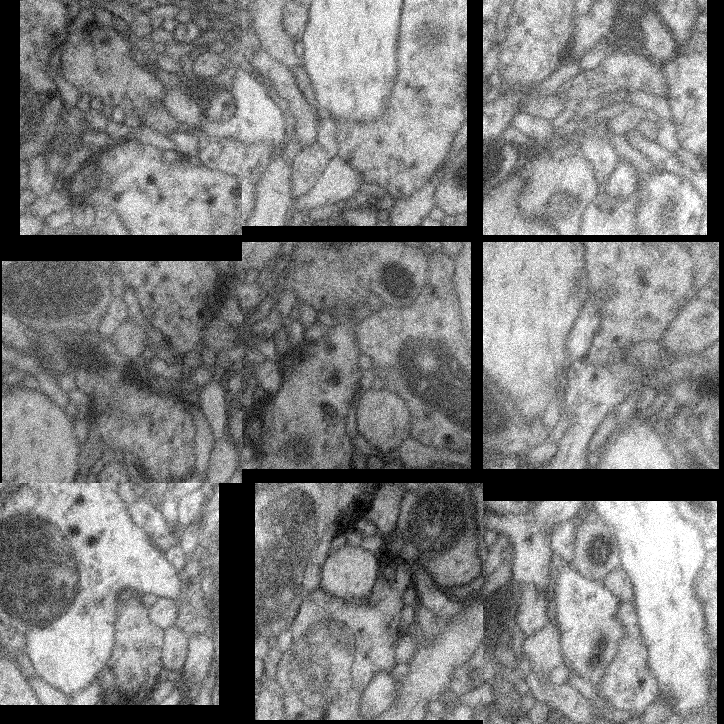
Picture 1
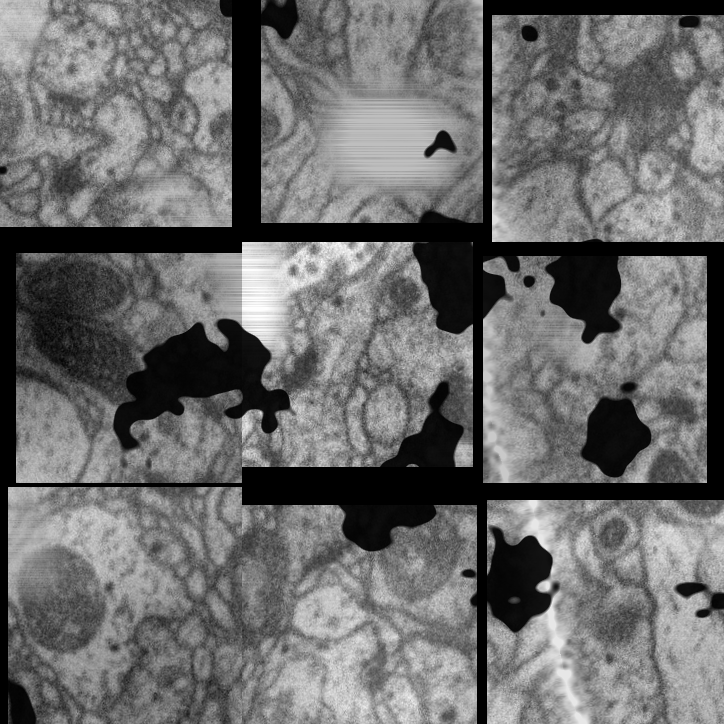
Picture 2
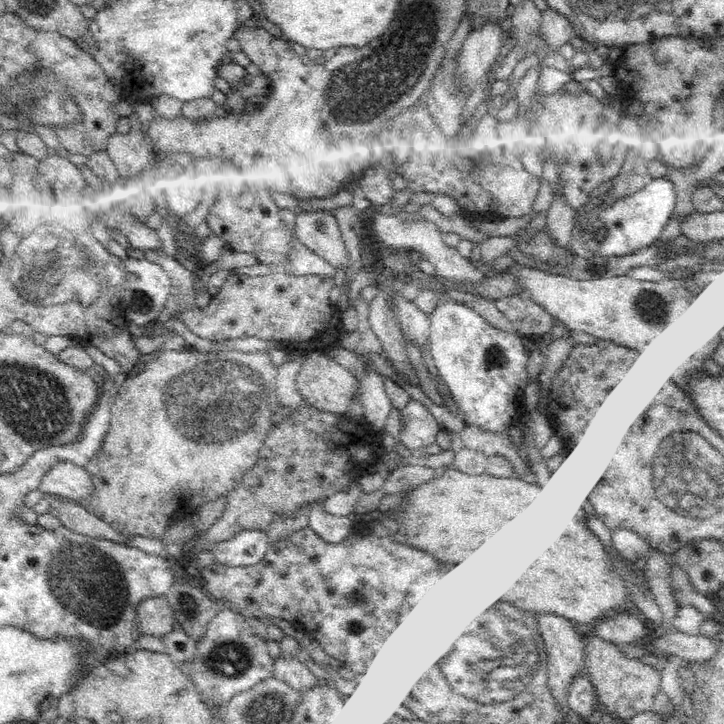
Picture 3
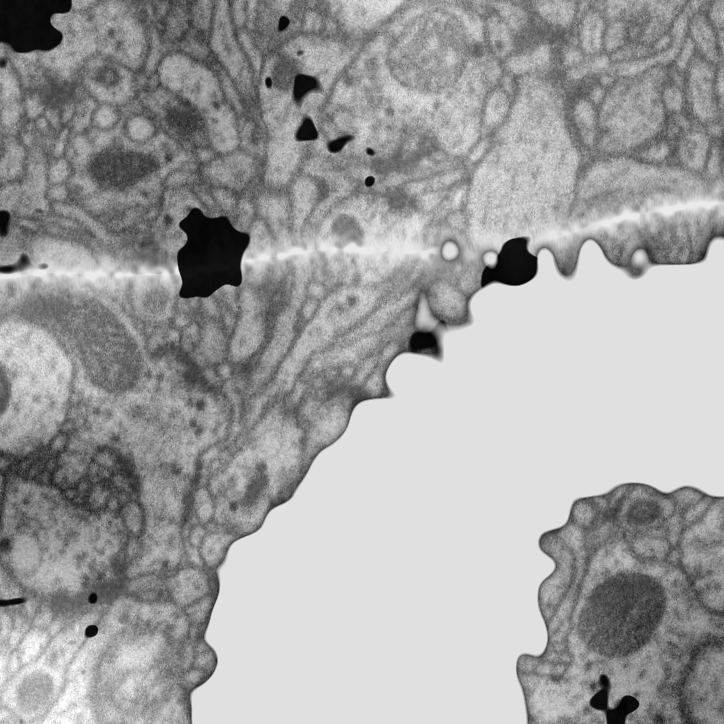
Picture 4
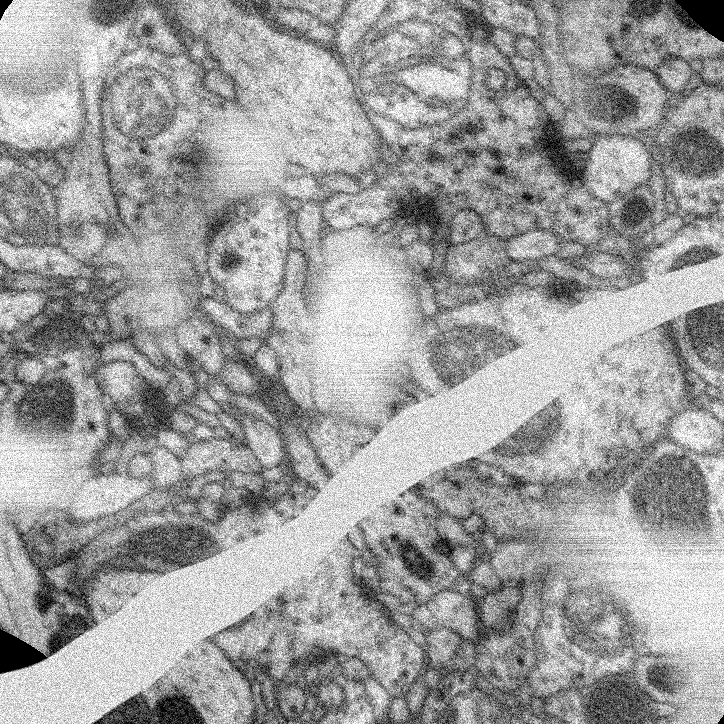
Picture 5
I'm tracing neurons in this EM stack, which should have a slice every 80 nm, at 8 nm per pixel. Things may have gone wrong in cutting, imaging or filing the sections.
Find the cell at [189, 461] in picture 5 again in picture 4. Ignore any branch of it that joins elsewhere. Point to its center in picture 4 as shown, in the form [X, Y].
[212, 351]

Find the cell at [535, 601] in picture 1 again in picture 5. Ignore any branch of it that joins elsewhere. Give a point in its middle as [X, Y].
[693, 428]

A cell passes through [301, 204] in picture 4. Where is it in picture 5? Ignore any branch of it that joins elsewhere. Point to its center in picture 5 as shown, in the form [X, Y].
[259, 324]

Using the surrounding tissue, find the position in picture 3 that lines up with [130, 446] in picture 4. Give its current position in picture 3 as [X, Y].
[273, 103]

